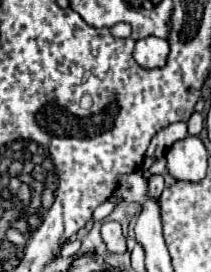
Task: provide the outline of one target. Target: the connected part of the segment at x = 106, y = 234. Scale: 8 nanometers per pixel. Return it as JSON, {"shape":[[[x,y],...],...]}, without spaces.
{"shape":[[[107,222],[103,228],[101,228],[101,236],[109,248],[109,252],[113,254],[123,254],[127,252],[127,240],[125,236],[121,234],[121,226],[117,222]]]}

